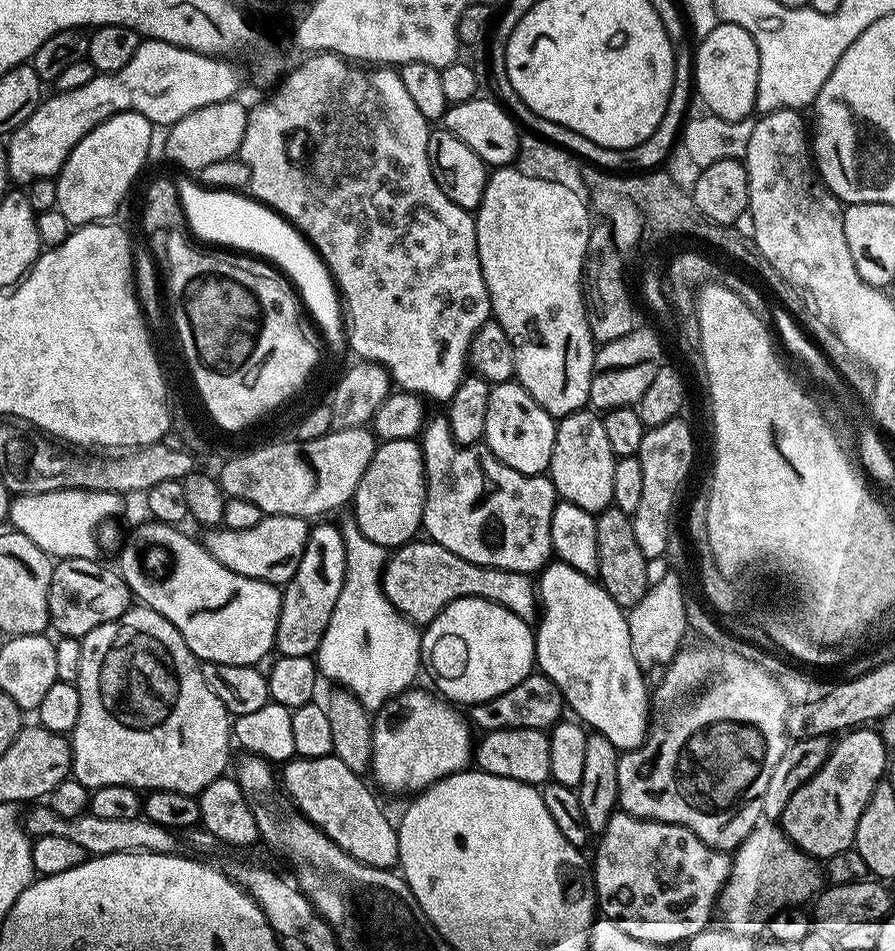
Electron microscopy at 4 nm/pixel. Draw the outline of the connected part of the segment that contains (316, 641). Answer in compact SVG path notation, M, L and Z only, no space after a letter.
M320 524L308 533L306 550L298 570L282 588L280 617L276 627L275 651L282 656L312 656L320 644L322 634L334 614L338 596L346 578L346 546L339 527Z

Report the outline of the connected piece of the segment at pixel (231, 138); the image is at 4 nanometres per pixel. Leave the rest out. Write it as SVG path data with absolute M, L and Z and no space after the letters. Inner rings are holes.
M239 99L223 100L214 106L202 106L202 110L194 110L186 114L177 124L167 129L168 137L164 140L164 152L180 168L185 168L185 173L199 174L203 168L210 166L210 162L222 162L231 160L239 153L242 146L242 138L246 134L246 122L248 121L249 109L239 104Z

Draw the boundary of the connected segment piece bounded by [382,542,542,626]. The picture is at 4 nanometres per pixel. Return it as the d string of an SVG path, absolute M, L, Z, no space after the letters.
M409 542L395 549L387 557L382 577L386 598L413 624L428 625L450 602L467 596L494 602L529 622L539 617L542 609L538 584L529 573L478 566L437 544L420 543Z

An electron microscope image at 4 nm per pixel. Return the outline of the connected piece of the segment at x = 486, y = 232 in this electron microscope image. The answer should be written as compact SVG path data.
M516 166L489 171L482 202L474 212L478 238L478 262L482 266L482 278L486 282L486 290L492 303L492 316L502 326L502 330L506 330L506 338L510 338L510 346L514 350L515 383L521 384L530 394L530 398L534 398L534 402L538 402L538 406L542 406L542 410L546 410L554 418L569 416L571 412L579 412L588 404L592 367L598 349L596 341L590 334L586 288L582 283L585 279L584 261L588 255L588 243L594 227L594 221L588 217L588 214L590 215L590 208L583 195L573 192L569 187L560 185L552 179L526 178L526 175L520 173Z

